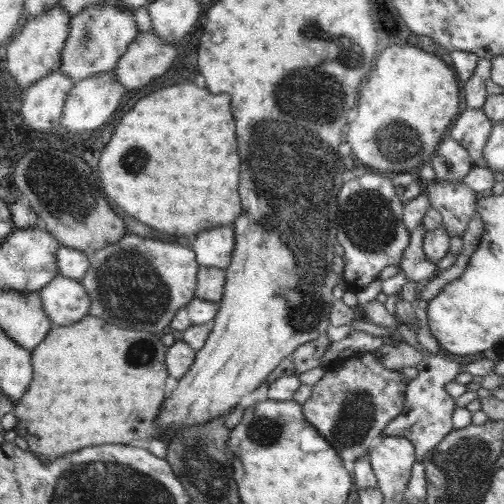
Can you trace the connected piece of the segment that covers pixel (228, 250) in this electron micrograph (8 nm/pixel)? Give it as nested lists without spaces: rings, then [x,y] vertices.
[[[233,225],[216,226],[196,234],[191,249],[194,251],[196,262],[202,266],[210,266],[226,270],[234,252],[235,232]]]

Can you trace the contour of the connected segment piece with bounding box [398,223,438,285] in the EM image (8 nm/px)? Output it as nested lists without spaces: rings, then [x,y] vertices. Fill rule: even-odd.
[[[420,223],[410,234],[408,248],[404,250],[398,262],[398,272],[404,273],[408,280],[420,282],[420,285],[432,278],[438,270],[437,263],[430,261],[423,251],[424,234],[426,234],[426,227]]]

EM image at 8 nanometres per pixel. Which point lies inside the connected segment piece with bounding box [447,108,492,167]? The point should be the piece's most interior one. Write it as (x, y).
(471, 128)

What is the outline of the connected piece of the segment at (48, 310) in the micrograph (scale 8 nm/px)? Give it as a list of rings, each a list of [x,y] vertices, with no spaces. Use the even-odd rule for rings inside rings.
[[[56,275],[39,290],[42,310],[52,325],[70,326],[84,318],[90,310],[90,296],[74,278]]]

